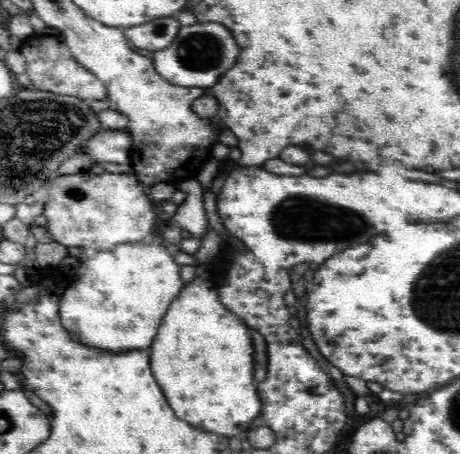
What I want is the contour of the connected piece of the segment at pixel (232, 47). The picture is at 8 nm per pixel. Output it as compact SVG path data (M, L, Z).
M203 22L181 26L170 46L153 51L156 72L176 86L210 88L219 78L230 71L238 61L240 45L232 31L218 22Z

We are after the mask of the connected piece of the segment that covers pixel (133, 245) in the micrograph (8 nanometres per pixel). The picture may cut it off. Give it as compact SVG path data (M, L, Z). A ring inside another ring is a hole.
M153 239L118 244L108 251L93 251L74 270L74 276L59 300L62 326L68 330L70 326L78 326L86 346L102 352L116 354L128 350L148 350L166 311L186 284L181 279L180 267L166 247Z

